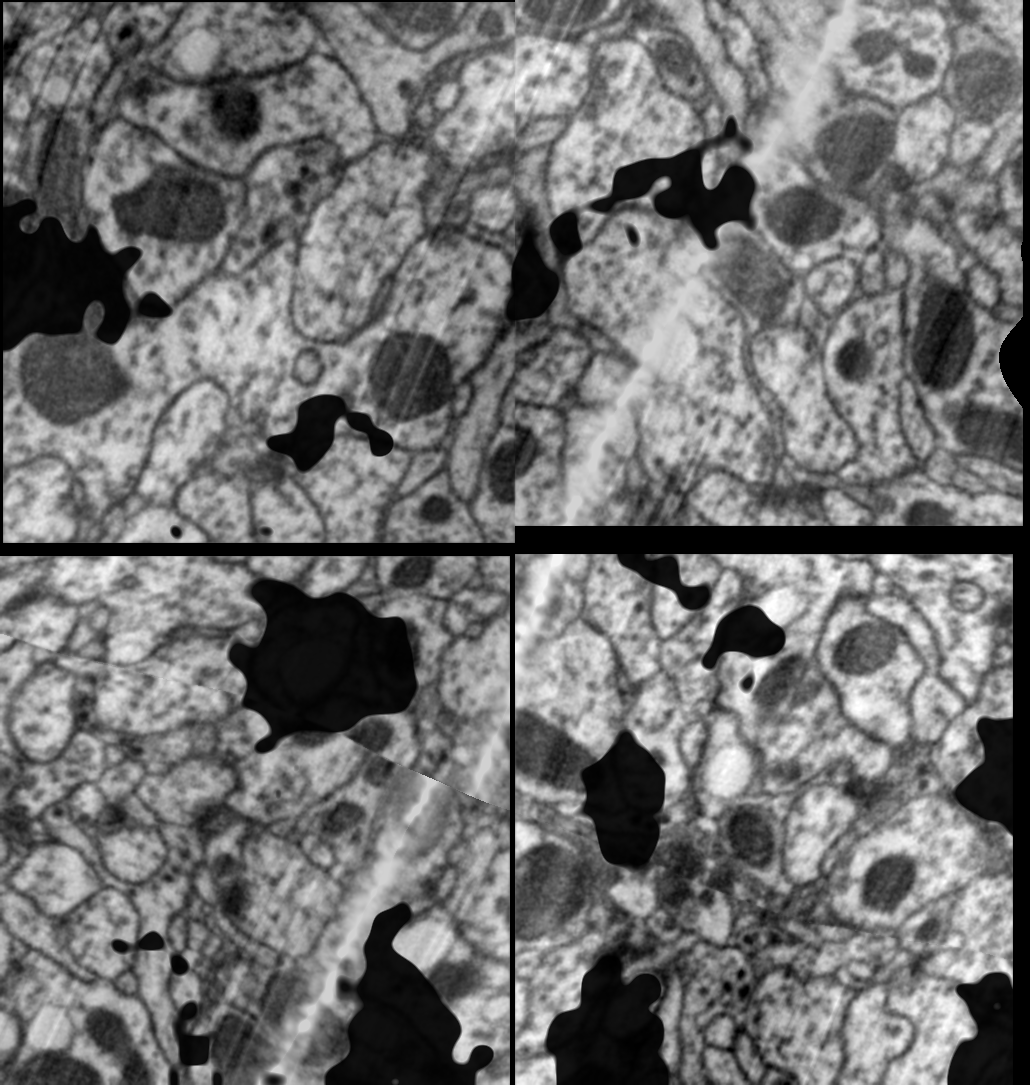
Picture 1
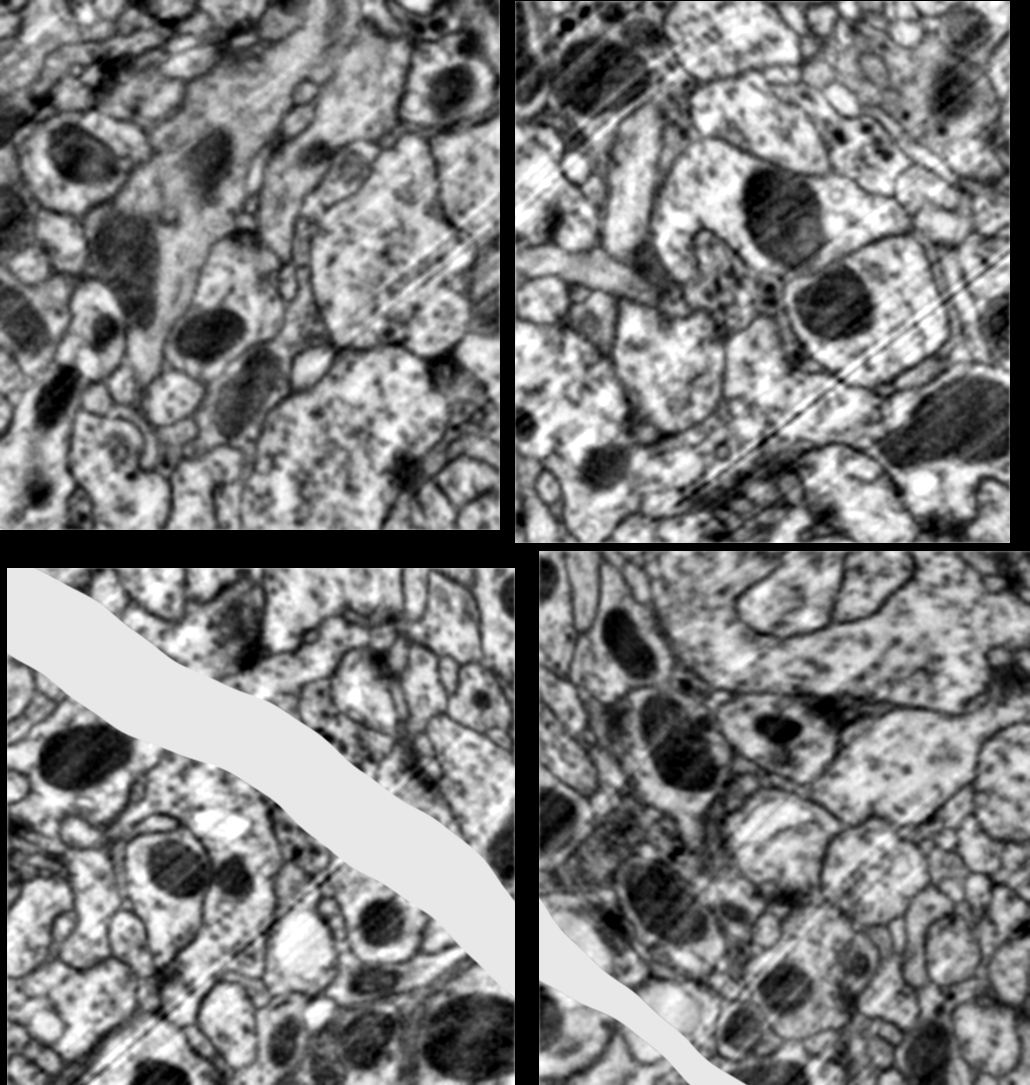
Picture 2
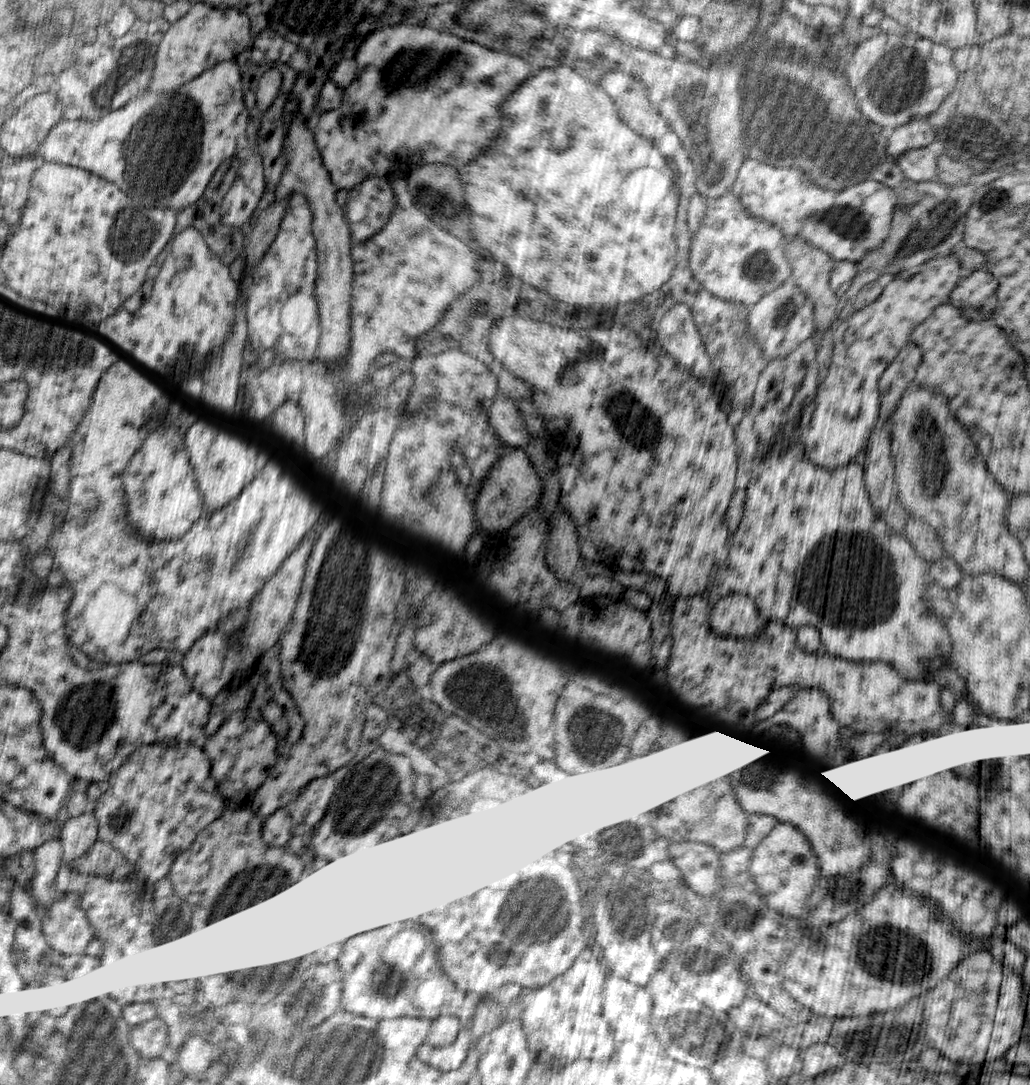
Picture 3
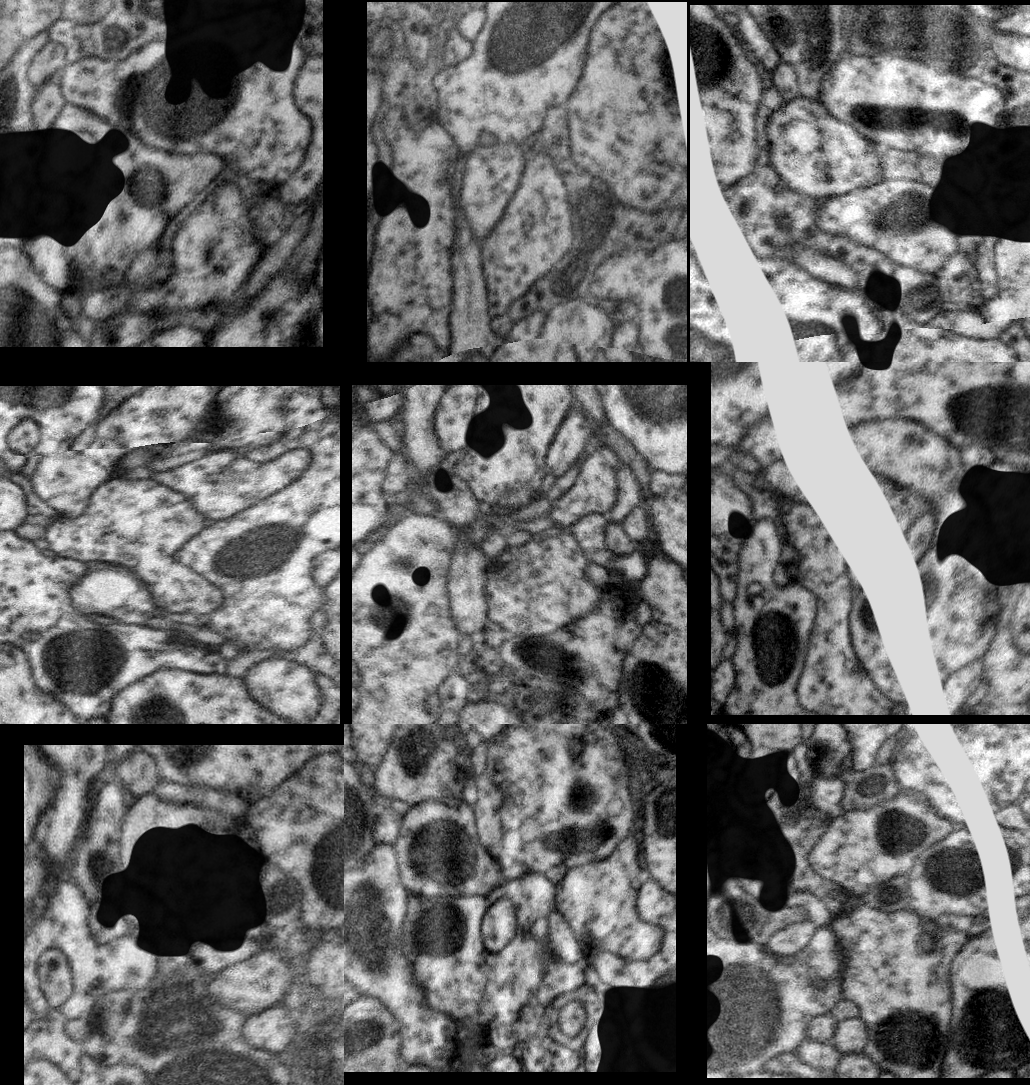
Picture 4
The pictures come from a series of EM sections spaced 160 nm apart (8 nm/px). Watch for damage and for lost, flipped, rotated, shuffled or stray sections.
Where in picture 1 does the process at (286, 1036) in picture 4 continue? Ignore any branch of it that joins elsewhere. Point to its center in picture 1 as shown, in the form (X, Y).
(185, 989)

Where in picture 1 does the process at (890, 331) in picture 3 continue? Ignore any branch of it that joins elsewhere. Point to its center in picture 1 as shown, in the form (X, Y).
(861, 360)

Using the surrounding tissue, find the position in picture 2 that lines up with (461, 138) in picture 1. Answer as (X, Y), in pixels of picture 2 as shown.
(562, 222)

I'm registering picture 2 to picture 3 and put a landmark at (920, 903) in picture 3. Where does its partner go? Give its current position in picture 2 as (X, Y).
(133, 1045)

